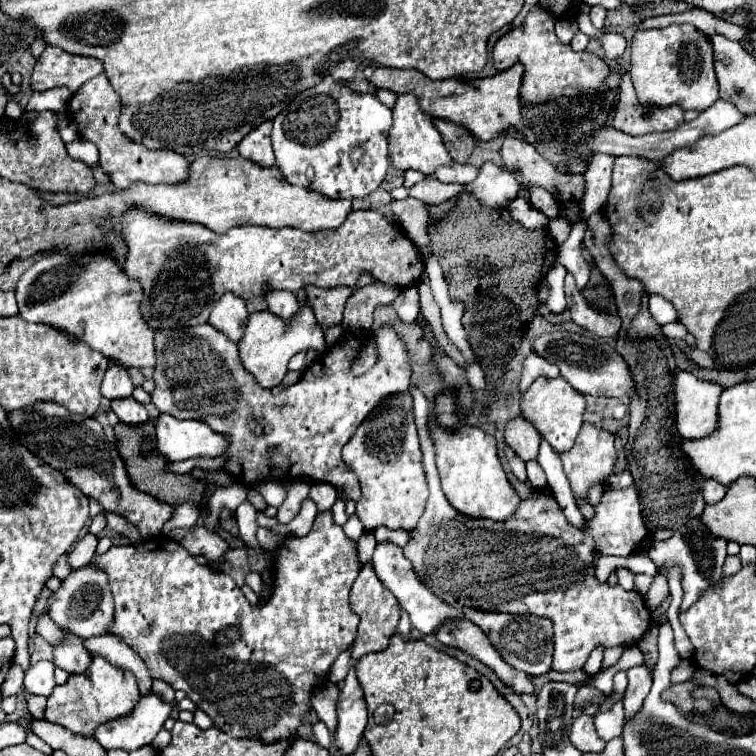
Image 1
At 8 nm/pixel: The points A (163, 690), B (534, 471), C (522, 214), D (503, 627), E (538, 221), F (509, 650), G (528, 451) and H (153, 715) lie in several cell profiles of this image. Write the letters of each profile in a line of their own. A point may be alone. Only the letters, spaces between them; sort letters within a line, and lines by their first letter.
A
B
C E
D F
G
H

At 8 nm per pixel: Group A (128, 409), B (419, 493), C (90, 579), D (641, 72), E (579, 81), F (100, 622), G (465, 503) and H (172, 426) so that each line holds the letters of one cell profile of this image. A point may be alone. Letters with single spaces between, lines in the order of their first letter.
A
B
C F
D
E
G
H

